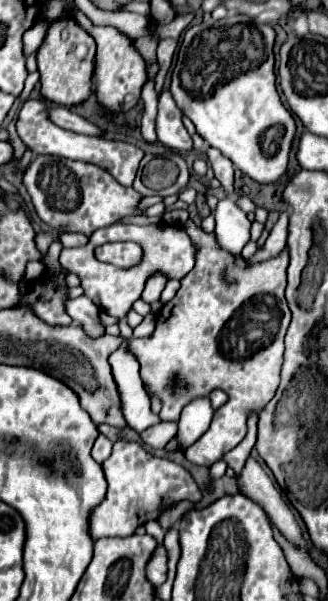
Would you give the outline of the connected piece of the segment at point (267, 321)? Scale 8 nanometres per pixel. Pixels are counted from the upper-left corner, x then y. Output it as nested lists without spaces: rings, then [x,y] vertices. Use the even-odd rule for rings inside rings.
[[[189,219],[185,223],[185,229],[193,239],[193,243],[197,245],[195,269],[191,269],[187,277],[181,279],[181,289],[167,303],[167,319],[159,315],[157,327],[149,337],[129,339],[129,351],[137,355],[137,361],[141,365],[141,379],[147,389],[147,395],[149,397],[157,395],[162,403],[159,417],[163,421],[179,421],[183,407],[189,405],[193,399],[209,397],[209,393],[215,389],[225,391],[228,401],[221,409],[215,411],[211,429],[207,429],[189,449],[185,449],[185,457],[191,463],[211,467],[225,453],[229,453],[241,443],[241,439],[244,439],[247,433],[245,424],[248,419],[247,411],[249,409],[261,411],[271,401],[281,381],[281,361],[285,353],[283,339],[291,321],[291,311],[285,301],[289,255],[287,255],[287,249],[283,249],[279,257],[253,265],[253,263],[247,263],[241,255],[233,255],[227,249],[219,247],[215,233],[203,231],[203,227],[197,225],[195,221]],[[230,424],[232,430],[237,432],[226,432]]]

